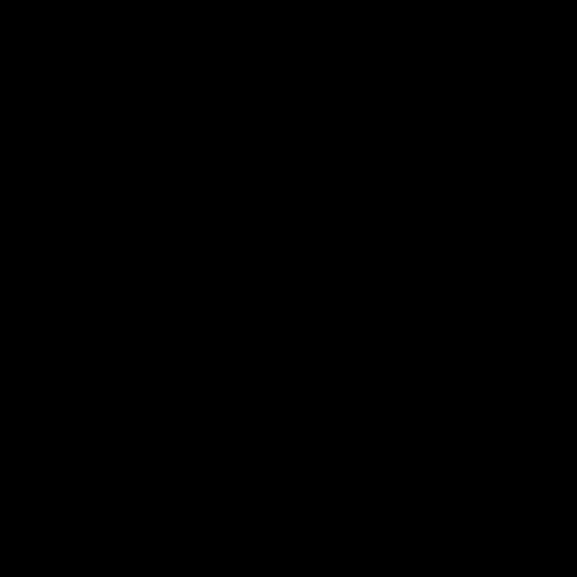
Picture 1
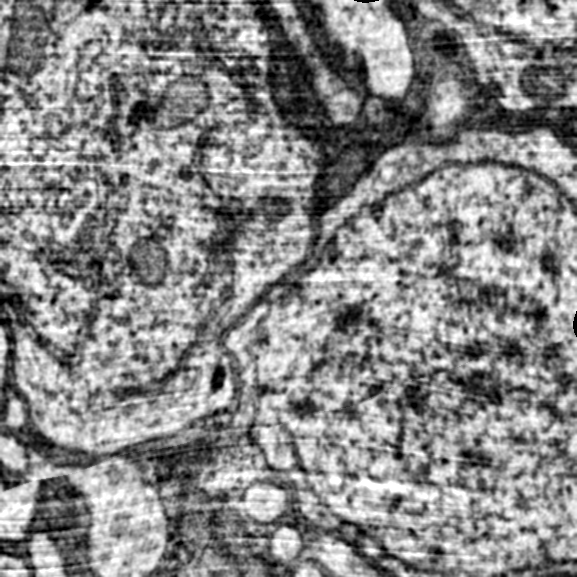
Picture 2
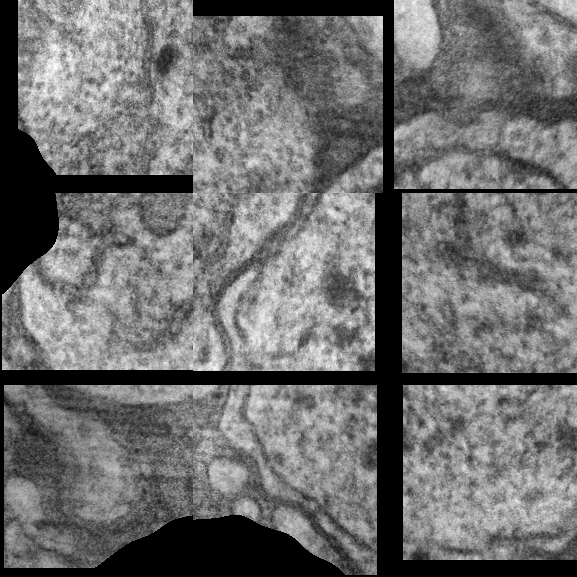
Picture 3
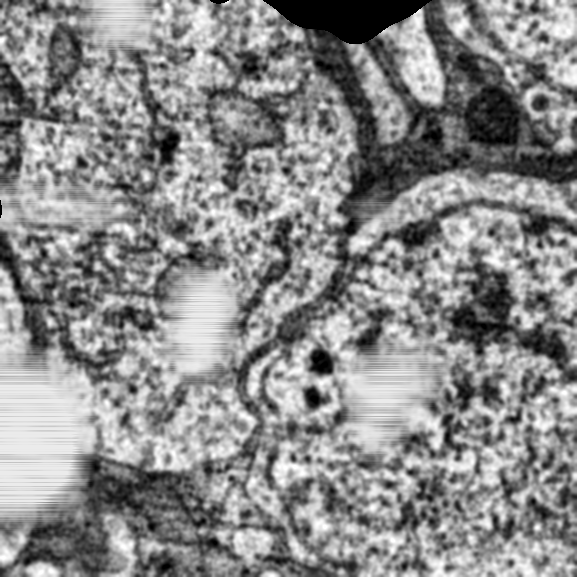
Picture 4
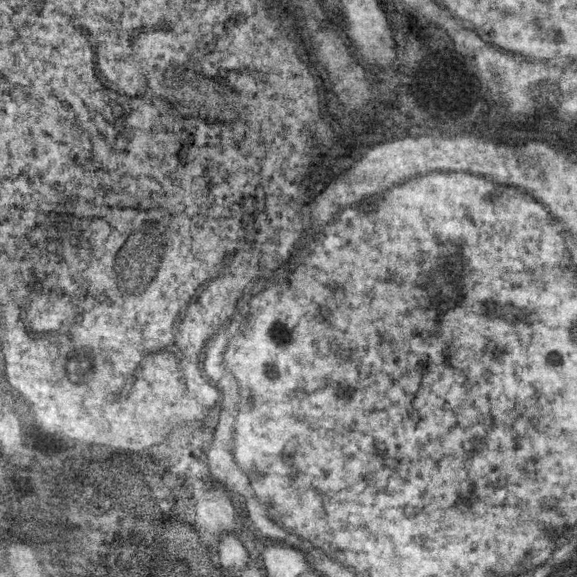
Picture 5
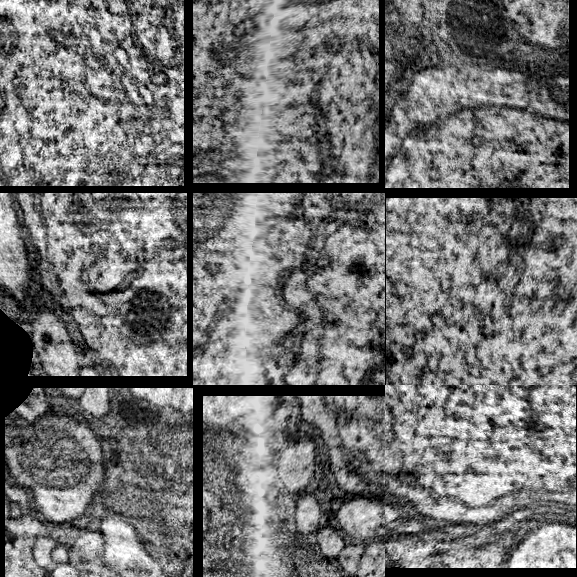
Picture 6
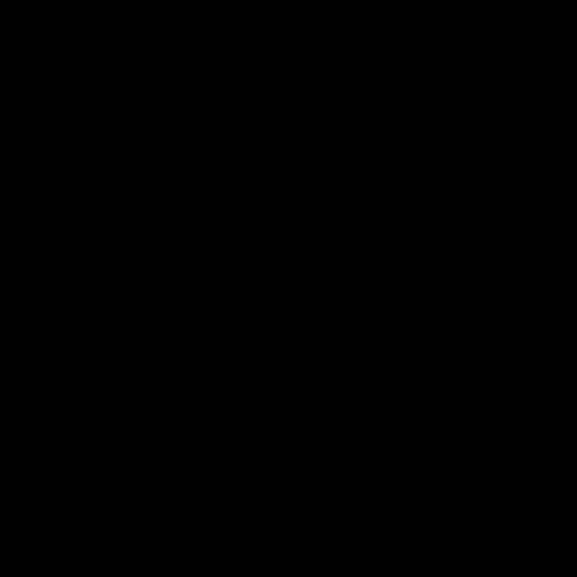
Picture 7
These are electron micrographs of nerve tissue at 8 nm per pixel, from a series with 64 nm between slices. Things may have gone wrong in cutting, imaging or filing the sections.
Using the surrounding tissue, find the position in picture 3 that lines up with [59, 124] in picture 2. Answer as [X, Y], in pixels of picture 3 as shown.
[99, 70]

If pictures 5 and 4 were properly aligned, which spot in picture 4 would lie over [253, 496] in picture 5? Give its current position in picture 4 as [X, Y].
[290, 522]

